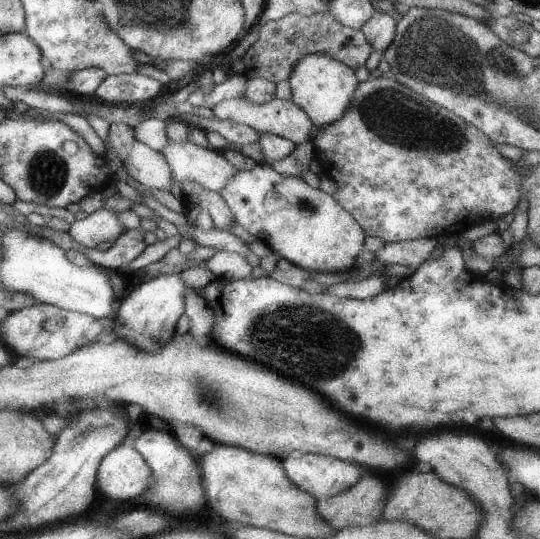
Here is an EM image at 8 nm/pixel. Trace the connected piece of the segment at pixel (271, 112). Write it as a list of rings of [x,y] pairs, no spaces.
[[[243,97],[221,101],[211,108],[211,112],[216,119],[241,123],[255,129],[258,133],[273,133],[277,137],[283,137],[295,145],[301,145],[305,141],[310,141],[309,130],[313,126],[311,119],[303,112],[303,109],[295,106],[291,100],[281,100],[275,97],[273,100],[255,105]]]

